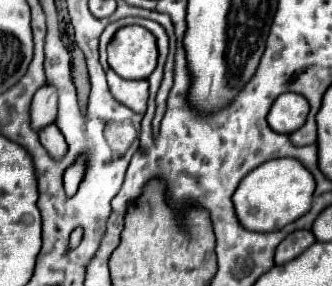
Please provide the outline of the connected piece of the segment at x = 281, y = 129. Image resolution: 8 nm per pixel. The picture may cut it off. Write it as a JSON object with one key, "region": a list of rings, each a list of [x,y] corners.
{"region":[[[283,93],[275,99],[275,103],[267,115],[267,123],[271,125],[273,131],[289,135],[305,123],[307,113],[309,113],[309,103],[307,103],[307,99],[303,99],[303,95]]]}

